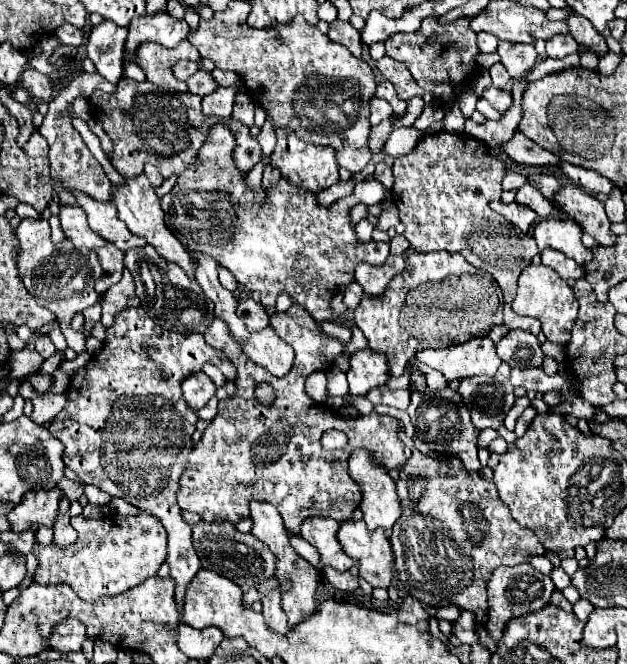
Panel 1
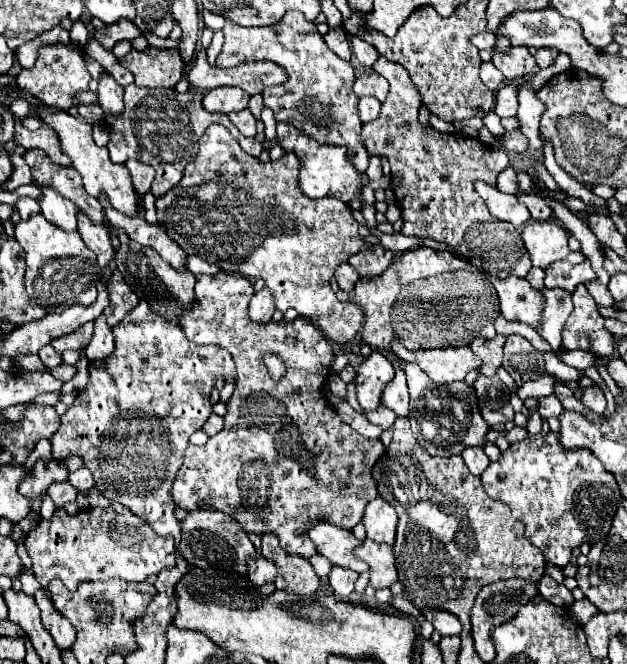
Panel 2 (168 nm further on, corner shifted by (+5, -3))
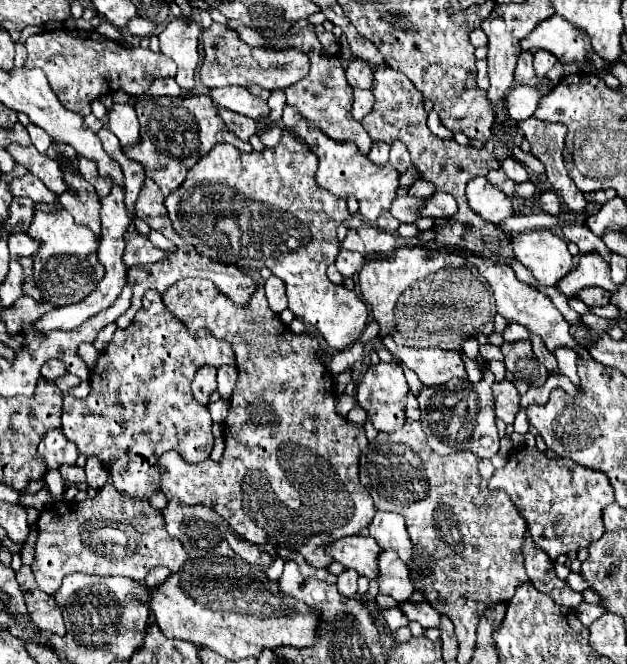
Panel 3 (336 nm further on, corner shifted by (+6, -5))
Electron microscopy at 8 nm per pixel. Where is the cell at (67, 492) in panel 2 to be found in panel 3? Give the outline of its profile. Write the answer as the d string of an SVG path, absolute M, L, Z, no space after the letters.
M65 465L63 469L59 469L59 473L61 473L63 481L67 481L67 483L73 483L73 485L85 483L85 471L77 465Z

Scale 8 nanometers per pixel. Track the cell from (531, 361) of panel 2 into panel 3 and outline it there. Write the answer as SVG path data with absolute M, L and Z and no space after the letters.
M529 341L503 343L501 351L505 355L505 367L515 379L527 381L533 387L541 387L547 381L547 369L543 367L541 371L541 363L537 363Z

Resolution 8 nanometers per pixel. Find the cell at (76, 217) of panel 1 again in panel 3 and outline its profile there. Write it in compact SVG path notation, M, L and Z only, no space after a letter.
M27 173L23 177L17 177L11 181L11 191L15 197L29 197L35 203L47 203L47 205L57 205L57 193L49 191L43 181L39 181L35 175Z

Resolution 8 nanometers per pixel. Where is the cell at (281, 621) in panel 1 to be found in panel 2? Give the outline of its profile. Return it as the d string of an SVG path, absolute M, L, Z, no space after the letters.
M258 555L256 559L248 559L246 565L248 565L248 577L250 577L250 581L256 587L276 579L276 565L274 565L274 561L268 561L262 555Z

